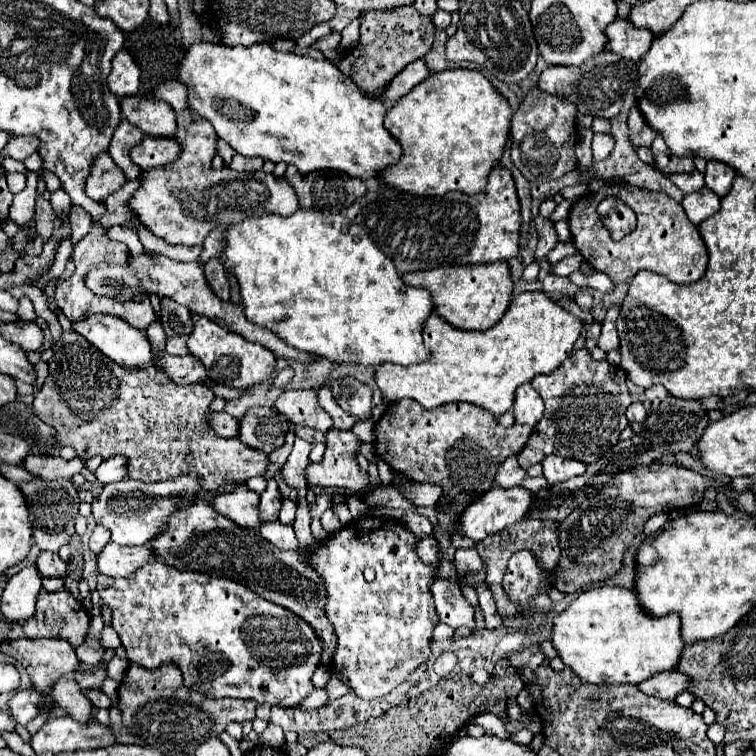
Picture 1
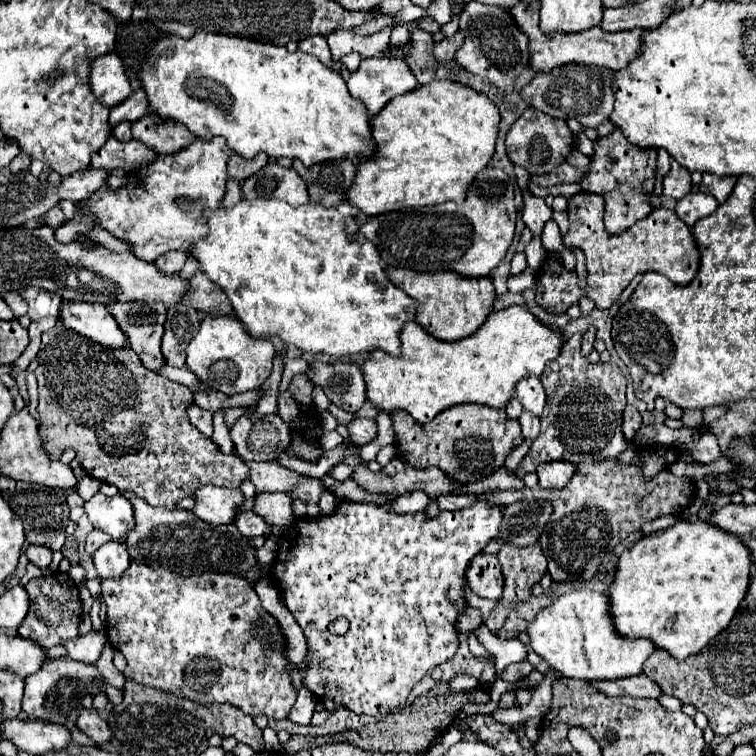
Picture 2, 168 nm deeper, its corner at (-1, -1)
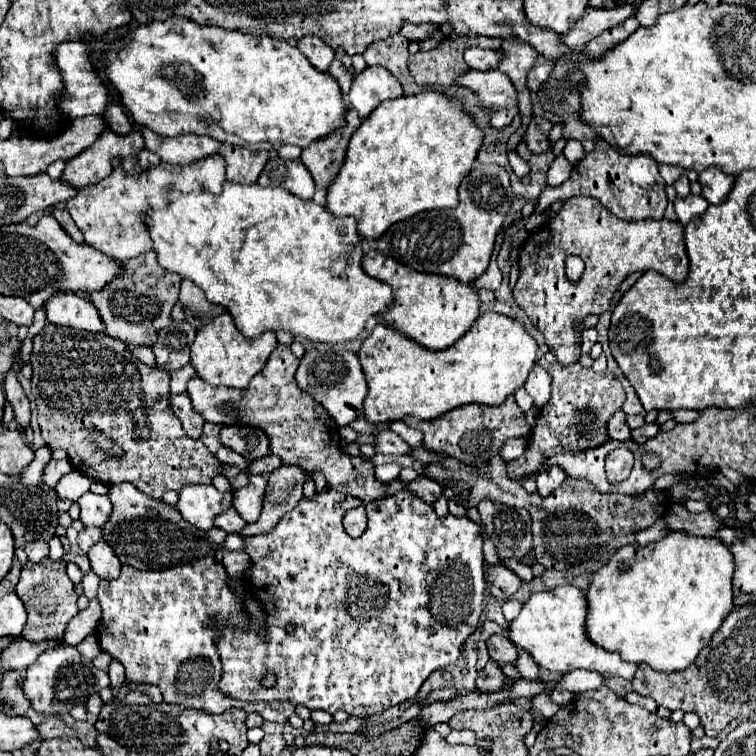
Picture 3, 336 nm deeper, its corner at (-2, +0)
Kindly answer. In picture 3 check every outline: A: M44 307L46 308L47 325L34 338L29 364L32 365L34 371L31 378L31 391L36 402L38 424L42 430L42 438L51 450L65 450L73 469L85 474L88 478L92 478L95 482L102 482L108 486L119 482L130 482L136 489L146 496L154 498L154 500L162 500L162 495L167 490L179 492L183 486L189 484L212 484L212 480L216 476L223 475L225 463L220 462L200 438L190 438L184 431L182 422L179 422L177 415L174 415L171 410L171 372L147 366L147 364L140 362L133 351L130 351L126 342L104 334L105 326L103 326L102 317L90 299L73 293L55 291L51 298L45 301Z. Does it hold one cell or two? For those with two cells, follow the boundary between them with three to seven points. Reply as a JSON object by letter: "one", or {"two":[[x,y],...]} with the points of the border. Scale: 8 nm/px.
{"A":{"two":[[47,323],[50,322],[56,325],[102,333]]}}

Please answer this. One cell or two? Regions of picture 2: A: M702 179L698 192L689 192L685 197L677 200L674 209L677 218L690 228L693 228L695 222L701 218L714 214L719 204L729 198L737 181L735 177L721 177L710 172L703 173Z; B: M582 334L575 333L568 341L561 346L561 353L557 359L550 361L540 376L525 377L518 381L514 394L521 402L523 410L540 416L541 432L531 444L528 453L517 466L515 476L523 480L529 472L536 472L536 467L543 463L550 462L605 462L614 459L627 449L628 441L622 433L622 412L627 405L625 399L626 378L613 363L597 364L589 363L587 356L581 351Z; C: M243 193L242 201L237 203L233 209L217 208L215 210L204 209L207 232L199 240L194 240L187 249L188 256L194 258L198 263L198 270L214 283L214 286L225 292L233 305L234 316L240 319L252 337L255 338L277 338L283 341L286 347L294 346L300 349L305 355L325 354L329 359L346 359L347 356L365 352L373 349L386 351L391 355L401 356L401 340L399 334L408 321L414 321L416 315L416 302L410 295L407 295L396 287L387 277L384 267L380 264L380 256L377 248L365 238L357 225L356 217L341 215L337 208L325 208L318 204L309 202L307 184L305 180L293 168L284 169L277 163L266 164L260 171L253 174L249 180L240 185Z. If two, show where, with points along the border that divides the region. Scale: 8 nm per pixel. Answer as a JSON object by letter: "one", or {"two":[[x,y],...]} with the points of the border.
{"A":{"two":[[698,192],[710,194],[720,203]]},"B":{"two":[[540,376],[539,378],[545,392],[545,404],[540,416]]},"C":{"two":[[242,200],[276,198],[284,200],[292,206],[299,206],[308,202]]}}

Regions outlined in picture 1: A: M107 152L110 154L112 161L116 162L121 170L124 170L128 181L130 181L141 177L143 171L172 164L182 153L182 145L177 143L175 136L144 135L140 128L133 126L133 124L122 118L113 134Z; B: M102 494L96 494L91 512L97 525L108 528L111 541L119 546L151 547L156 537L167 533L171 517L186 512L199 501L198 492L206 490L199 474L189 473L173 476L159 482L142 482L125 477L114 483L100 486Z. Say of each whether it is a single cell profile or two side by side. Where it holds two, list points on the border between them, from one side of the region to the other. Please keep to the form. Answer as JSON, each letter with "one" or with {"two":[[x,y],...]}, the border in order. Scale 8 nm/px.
{"A":{"two":[[144,135],[130,150],[128,155],[142,171]]},"B":"one"}

